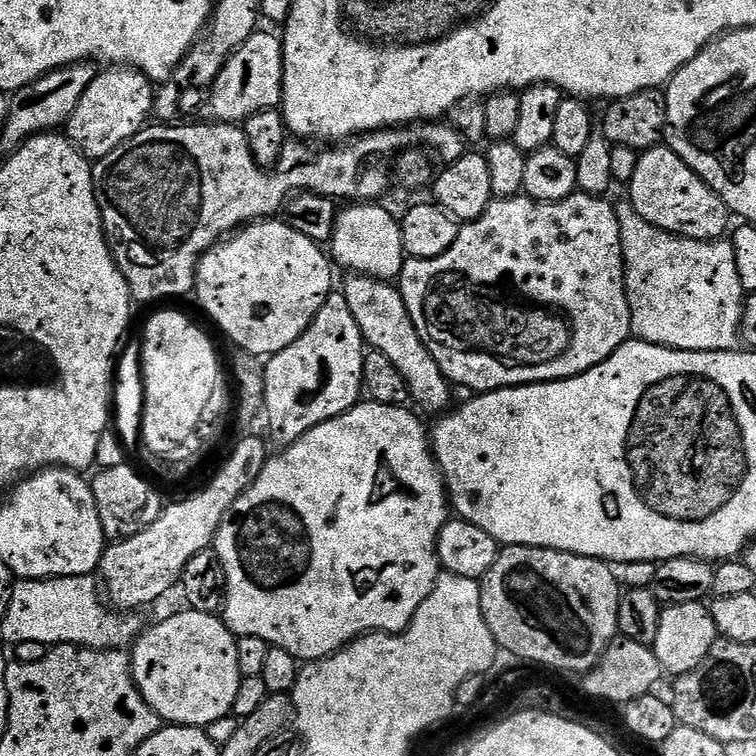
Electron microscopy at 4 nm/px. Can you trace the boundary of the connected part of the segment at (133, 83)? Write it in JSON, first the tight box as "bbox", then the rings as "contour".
{"bbox":[66,66,153,162],"contour":[[[112,66],[107,70],[97,71],[94,82],[86,86],[86,94],[82,94],[78,106],[74,106],[74,114],[70,114],[66,135],[86,159],[95,162],[106,158],[106,154],[114,154],[118,146],[141,132],[149,123],[153,112],[153,81],[137,68]]]}

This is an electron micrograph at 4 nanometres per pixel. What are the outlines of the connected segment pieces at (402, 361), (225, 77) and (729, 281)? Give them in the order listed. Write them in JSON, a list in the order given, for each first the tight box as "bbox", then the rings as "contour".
[{"bbox":[342,274,453,414],"contour":[[[352,274],[347,278],[349,280],[342,285],[342,291],[346,302],[350,302],[350,314],[354,314],[358,330],[362,330],[365,345],[373,352],[386,354],[386,358],[394,362],[398,374],[402,374],[406,382],[411,403],[416,403],[417,409],[425,408],[428,412],[436,412],[435,414],[443,413],[452,400],[453,389],[448,377],[430,354],[430,350],[426,350],[410,318],[410,310],[406,310],[406,302],[399,287],[387,280],[376,280],[373,276]]]},{"bbox":[207,30,284,125],"contour":[[[263,30],[253,32],[250,39],[224,63],[207,96],[209,110],[222,124],[239,125],[268,108],[279,109],[284,99],[284,46],[281,37],[271,36]]]},{"bbox":[615,198,746,352],"contour":[[[624,198],[621,204],[615,205],[620,237],[622,238],[622,250],[624,251],[624,289],[628,291],[628,305],[632,315],[632,331],[639,339],[647,340],[650,344],[661,344],[663,348],[677,348],[678,350],[694,350],[695,352],[730,352],[741,343],[740,320],[744,317],[744,301],[746,293],[742,282],[738,278],[738,265],[734,262],[734,246],[731,239],[719,240],[691,240],[685,236],[675,236],[672,232],[662,230],[646,218],[642,218],[632,209],[631,199]]]}]

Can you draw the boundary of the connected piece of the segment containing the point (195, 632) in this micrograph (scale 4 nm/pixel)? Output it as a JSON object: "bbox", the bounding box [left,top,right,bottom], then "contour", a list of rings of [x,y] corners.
{"bbox":[130,610,242,729],"contour":[[[183,610],[165,618],[153,628],[145,627],[130,648],[132,677],[142,698],[169,725],[184,724],[188,728],[207,729],[210,722],[229,715],[238,695],[242,679],[238,670],[237,637],[224,625],[219,615]]]}

